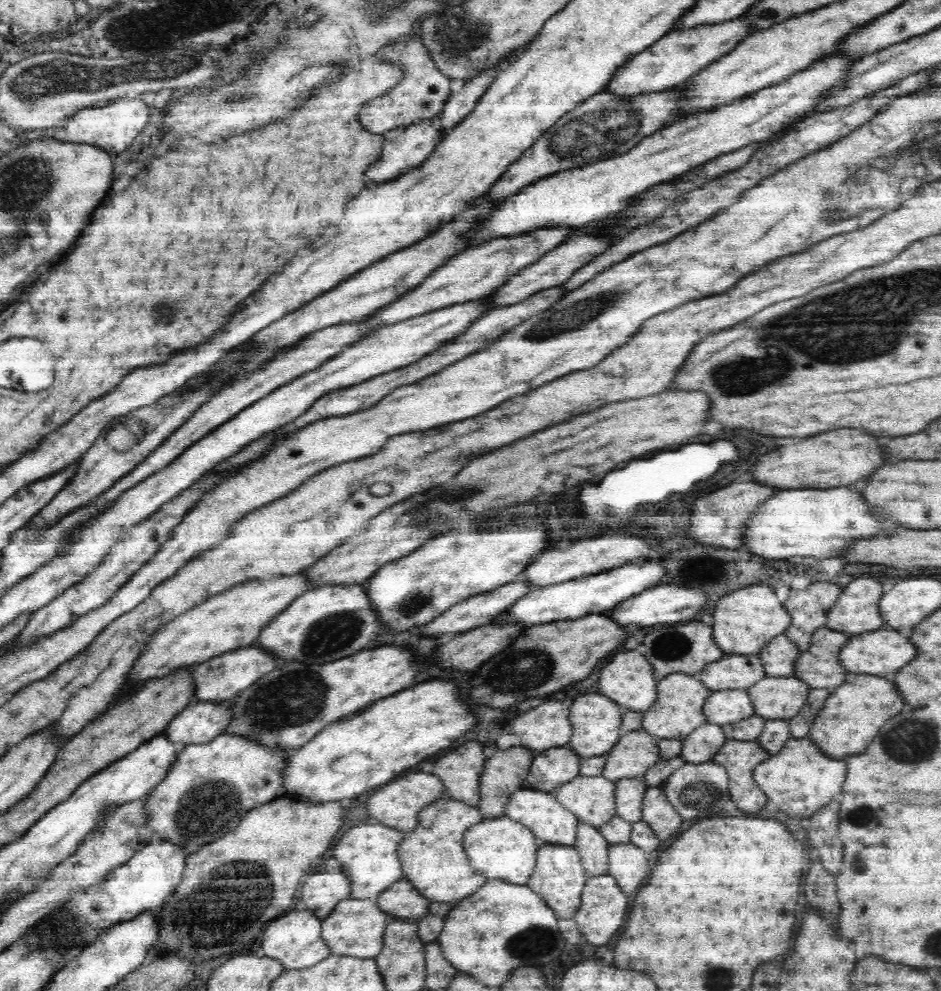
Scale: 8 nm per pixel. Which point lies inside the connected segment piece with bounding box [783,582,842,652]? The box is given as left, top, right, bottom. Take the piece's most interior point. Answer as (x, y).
(808, 608)

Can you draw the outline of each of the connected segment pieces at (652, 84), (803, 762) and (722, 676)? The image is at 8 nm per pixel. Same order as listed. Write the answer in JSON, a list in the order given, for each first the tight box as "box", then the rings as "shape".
[{"box":[602,15,752,97],"shape":[[[741,15],[721,24],[705,25],[682,31],[670,31],[658,42],[636,54],[612,75],[602,92],[618,94],[618,97],[636,97],[640,93],[661,92],[687,81],[695,72],[720,56],[730,52],[742,40],[752,34],[750,22]]]},{"box":[752,736,846,818],"shape":[[[810,736],[790,739],[778,754],[762,761],[752,772],[754,783],[782,812],[798,818],[811,817],[834,800],[842,792],[846,780],[846,764],[834,760],[816,748]]]},{"box":[697,655,765,691],"shape":[[[726,655],[697,675],[712,691],[747,690],[765,676],[759,655]]]}]

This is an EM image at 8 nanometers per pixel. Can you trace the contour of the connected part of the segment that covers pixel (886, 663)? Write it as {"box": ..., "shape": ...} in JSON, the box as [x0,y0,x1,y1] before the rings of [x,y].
{"box":[840,630,914,676],"shape":[[[876,630],[850,636],[840,658],[846,670],[886,676],[914,660],[914,644],[896,630]]]}

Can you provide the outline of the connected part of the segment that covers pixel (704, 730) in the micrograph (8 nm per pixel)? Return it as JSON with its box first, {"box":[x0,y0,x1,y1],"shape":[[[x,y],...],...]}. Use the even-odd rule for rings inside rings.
{"box":[680,723,727,763],"shape":[[[708,723],[699,725],[683,740],[680,755],[686,763],[702,763],[712,761],[714,754],[722,748],[727,740],[721,725]]]}

